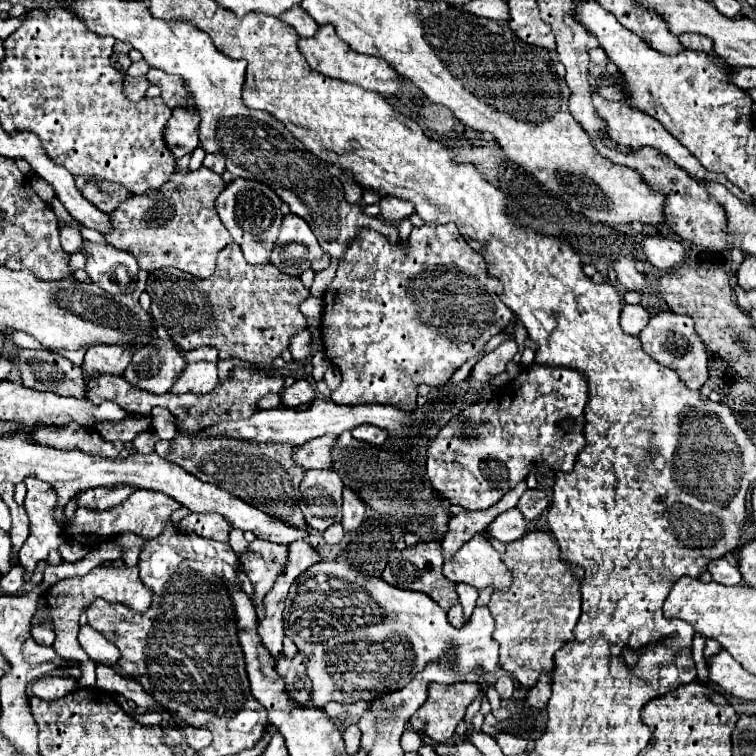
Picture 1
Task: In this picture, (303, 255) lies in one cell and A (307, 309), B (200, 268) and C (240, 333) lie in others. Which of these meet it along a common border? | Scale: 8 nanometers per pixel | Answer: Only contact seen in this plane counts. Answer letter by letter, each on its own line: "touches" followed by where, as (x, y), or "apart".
A: apart
B: apart
C: touches (283, 272)

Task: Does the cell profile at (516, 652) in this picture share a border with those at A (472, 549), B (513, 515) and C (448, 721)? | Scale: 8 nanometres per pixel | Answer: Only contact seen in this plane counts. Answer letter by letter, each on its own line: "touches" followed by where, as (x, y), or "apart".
A: touches (510, 575)
B: touches (518, 538)
C: apart

